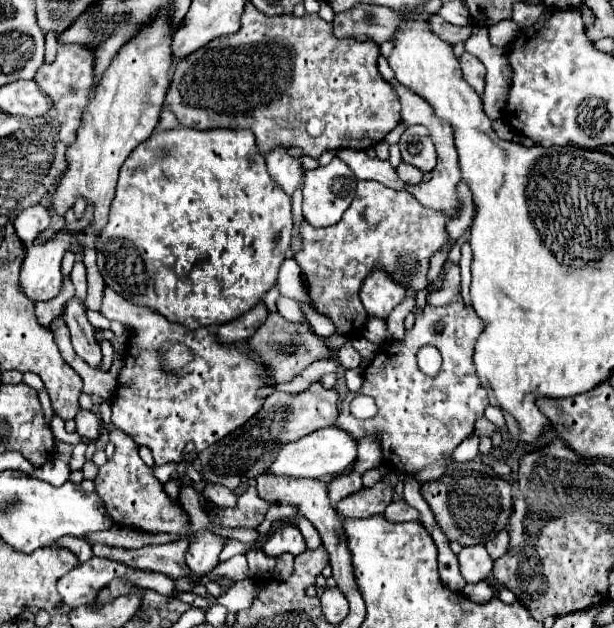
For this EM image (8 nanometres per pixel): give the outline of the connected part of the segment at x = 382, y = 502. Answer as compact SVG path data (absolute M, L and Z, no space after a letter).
M379 481L377 485L363 487L361 491L339 501L337 513L345 519L373 517L373 515L381 515L391 501L393 501L393 489Z

